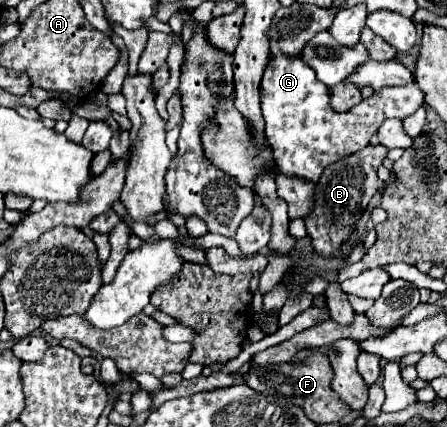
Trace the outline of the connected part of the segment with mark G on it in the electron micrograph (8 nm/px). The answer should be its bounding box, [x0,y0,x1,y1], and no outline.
[261,52,425,182]

